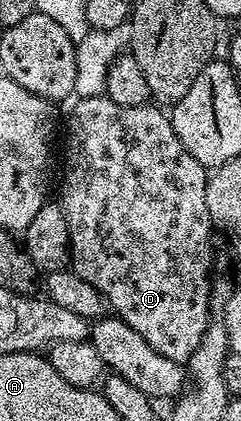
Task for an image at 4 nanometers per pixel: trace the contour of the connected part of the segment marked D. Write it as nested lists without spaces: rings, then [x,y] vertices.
[[[104,96],[77,98],[74,103],[73,111],[69,114],[69,127],[65,130],[65,179],[61,182],[61,198],[59,197],[61,210],[67,216],[71,269],[83,280],[87,280],[91,288],[98,290],[105,297],[108,309],[116,317],[131,324],[131,328],[135,328],[135,332],[139,332],[139,336],[143,336],[143,340],[147,340],[147,344],[151,344],[151,348],[155,348],[159,356],[167,356],[167,360],[172,362],[188,363],[195,348],[199,348],[199,340],[203,340],[211,321],[209,261],[213,254],[209,251],[209,237],[215,234],[215,227],[207,212],[207,167],[199,164],[199,160],[195,160],[195,156],[191,156],[183,148],[183,144],[179,144],[172,117],[156,105],[127,107],[115,104],[115,100]]]

